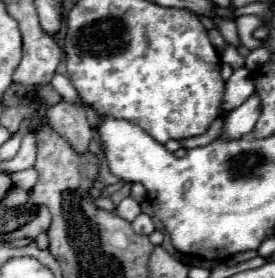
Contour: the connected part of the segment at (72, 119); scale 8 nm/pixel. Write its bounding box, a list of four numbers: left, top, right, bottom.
[48,101,92,153]

